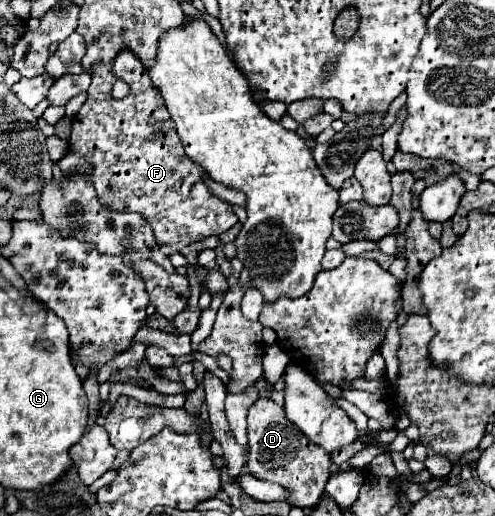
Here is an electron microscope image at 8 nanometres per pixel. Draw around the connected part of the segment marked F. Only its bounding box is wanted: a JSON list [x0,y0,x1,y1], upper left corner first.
[57,48,237,254]

